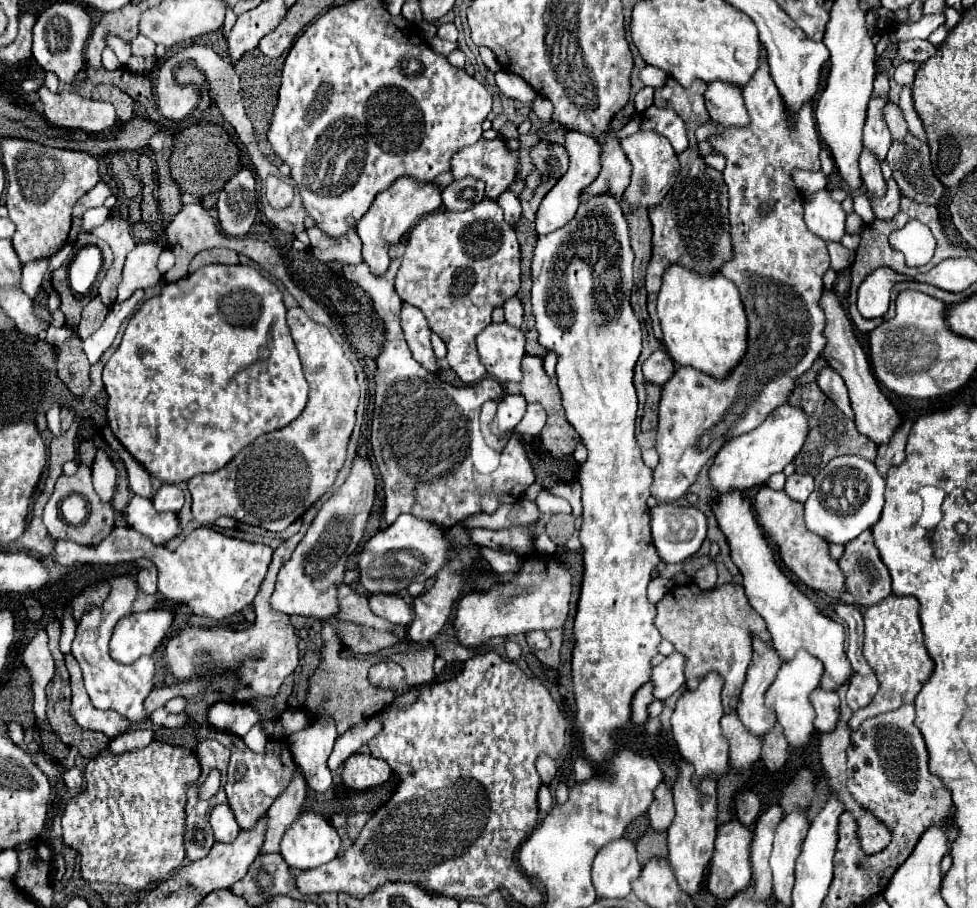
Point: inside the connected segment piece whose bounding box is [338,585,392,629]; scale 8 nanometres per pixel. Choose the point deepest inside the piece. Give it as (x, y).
(354, 607)

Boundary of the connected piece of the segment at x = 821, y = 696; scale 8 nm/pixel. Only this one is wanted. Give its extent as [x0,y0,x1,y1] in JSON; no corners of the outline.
[810,687,840,733]

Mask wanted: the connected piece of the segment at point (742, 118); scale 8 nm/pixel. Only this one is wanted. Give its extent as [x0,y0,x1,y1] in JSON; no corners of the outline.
[704,81,750,127]

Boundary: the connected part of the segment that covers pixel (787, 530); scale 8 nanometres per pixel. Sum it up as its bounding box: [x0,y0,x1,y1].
[754,487,846,601]

